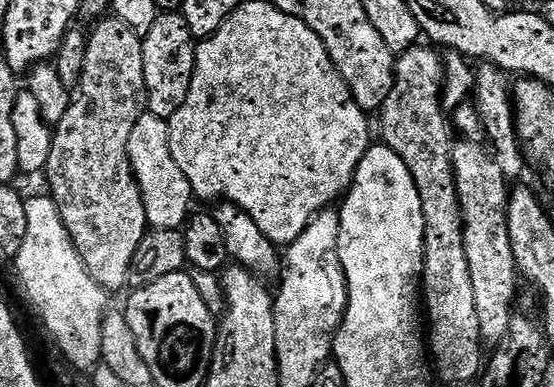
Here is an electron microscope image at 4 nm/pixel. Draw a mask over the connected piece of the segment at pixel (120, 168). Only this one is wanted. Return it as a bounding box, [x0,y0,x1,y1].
[44,16,149,292]

